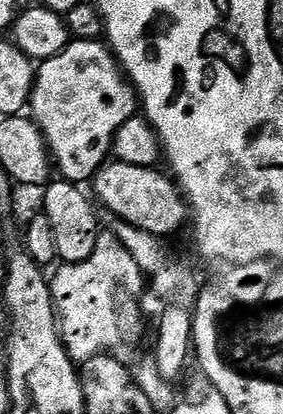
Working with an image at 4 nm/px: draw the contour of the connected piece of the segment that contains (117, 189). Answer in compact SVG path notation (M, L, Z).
M110 162L98 171L98 175L92 181L94 187L93 195L96 197L97 203L103 208L107 208L114 214L132 226L138 227L140 230L147 231L148 234L156 235L161 238L170 238L173 232L178 232L182 228L182 223L188 220L188 205L186 197L183 196L181 188L165 171L158 172L157 167L145 168L144 166L128 166L119 162Z

